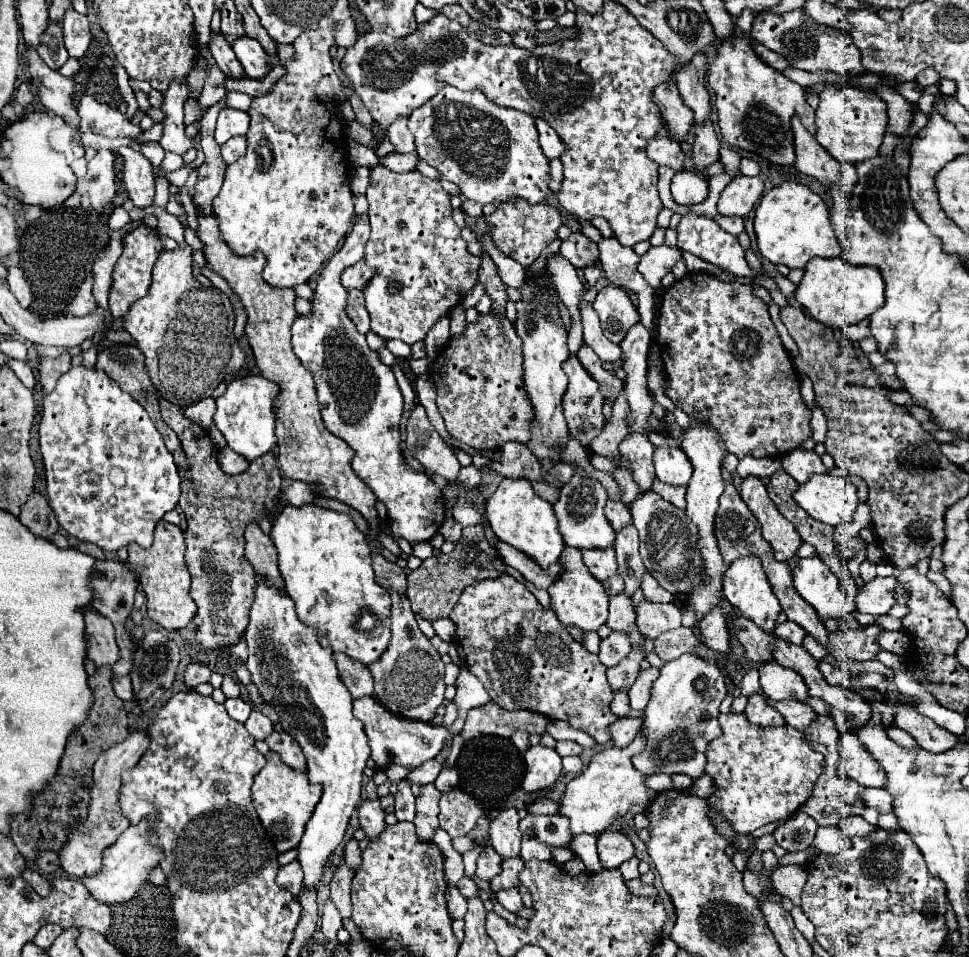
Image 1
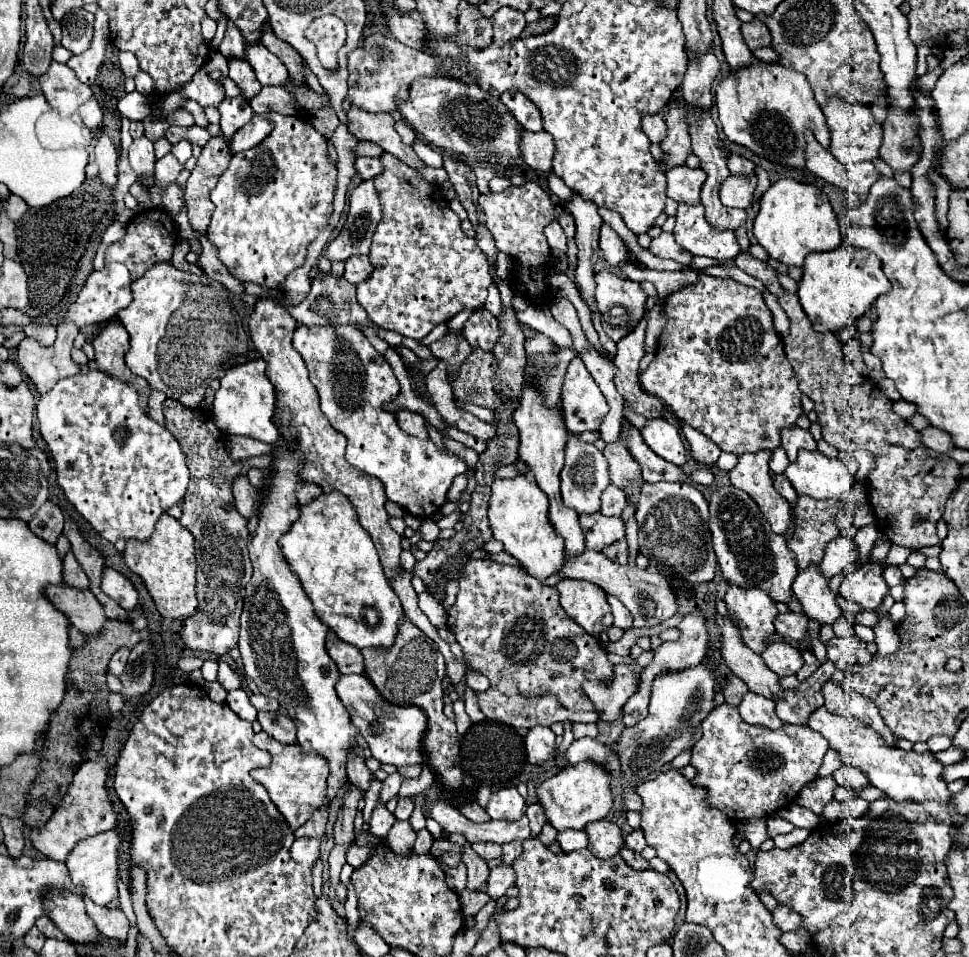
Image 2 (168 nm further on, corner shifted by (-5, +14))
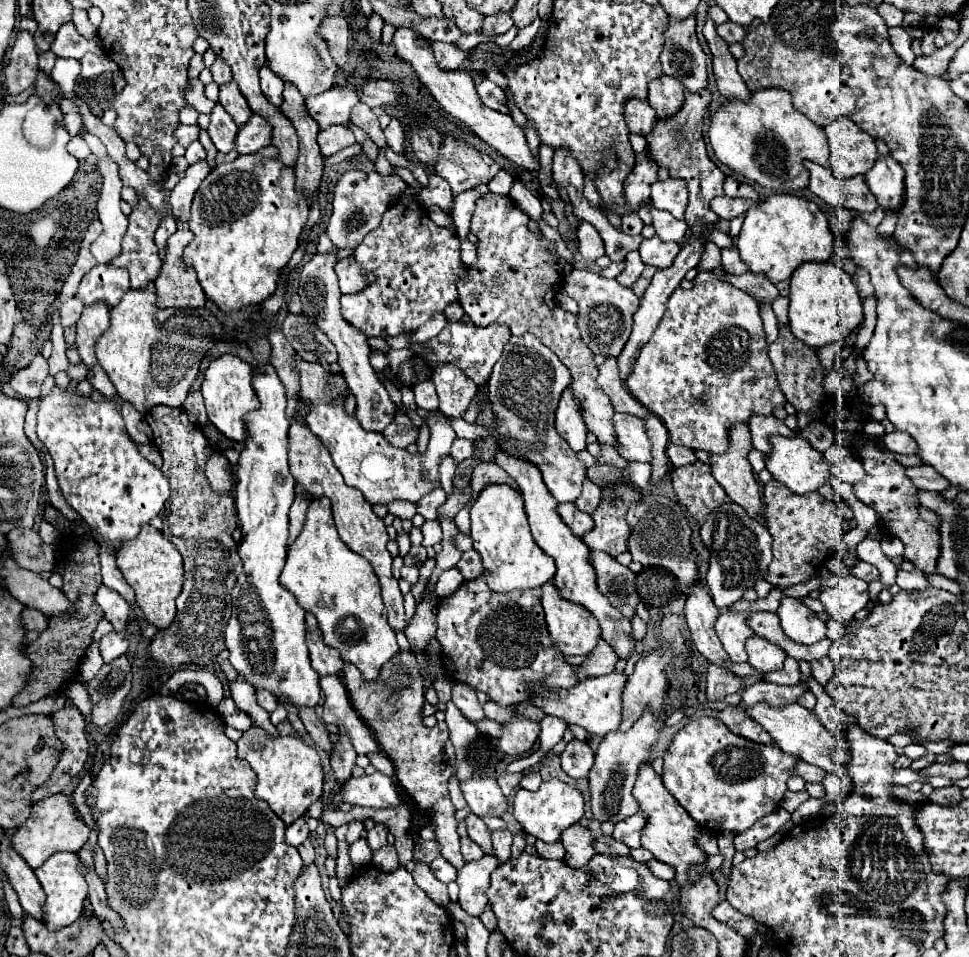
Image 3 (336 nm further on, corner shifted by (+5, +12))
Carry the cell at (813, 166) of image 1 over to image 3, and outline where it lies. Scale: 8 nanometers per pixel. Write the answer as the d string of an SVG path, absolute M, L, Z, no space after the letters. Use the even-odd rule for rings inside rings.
M804 161L804 165L810 173L810 191L824 199L828 205L854 209L860 213L868 213L878 207L876 199L872 199L872 193L868 191L868 185L864 183L864 175L856 175L842 181L832 175L828 167L816 165L812 161Z

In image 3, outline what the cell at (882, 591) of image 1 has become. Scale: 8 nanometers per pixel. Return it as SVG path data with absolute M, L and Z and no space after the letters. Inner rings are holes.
M850 575L844 579L844 583L824 589L820 593L820 601L824 603L826 611L832 615L832 619L840 623L850 623L854 615L864 609L870 601L868 597L868 583Z

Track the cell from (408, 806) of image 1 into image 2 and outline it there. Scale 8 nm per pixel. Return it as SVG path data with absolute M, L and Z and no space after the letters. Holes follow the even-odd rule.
M398 797L398 807L394 811L394 817L398 821L408 821L408 817L412 815L414 811L414 805L412 805L412 799L410 797Z

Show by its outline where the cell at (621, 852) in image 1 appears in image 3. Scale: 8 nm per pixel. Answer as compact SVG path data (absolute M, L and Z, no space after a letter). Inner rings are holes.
M578 823L572 825L572 827L568 827L568 829L562 833L560 841L562 841L564 847L566 847L566 857L564 857L564 861L566 861L570 867L574 867L574 869L584 867L584 865L596 855L594 847L592 847L594 837L592 837L590 829L586 829L586 827L578 825Z

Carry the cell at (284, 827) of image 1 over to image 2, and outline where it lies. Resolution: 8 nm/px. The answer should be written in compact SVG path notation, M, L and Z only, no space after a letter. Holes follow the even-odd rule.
M264 731L254 735L254 745L268 751L272 761L268 767L254 769L252 777L268 789L270 799L274 801L278 811L284 815L288 825L292 829L298 829L300 825L304 825L308 821L312 811L322 807L326 801L326 787L328 787L326 779L330 775L326 759L318 753L302 753L298 745L282 745L282 743L274 741L274 737L266 735Z

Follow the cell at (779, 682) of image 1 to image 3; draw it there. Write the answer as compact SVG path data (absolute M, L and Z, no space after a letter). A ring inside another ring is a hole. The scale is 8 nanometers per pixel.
M758 635L748 639L746 651L748 651L748 663L762 673L778 671L786 659L786 653L780 651L780 647L772 645L770 641L766 641L764 637L758 637Z

